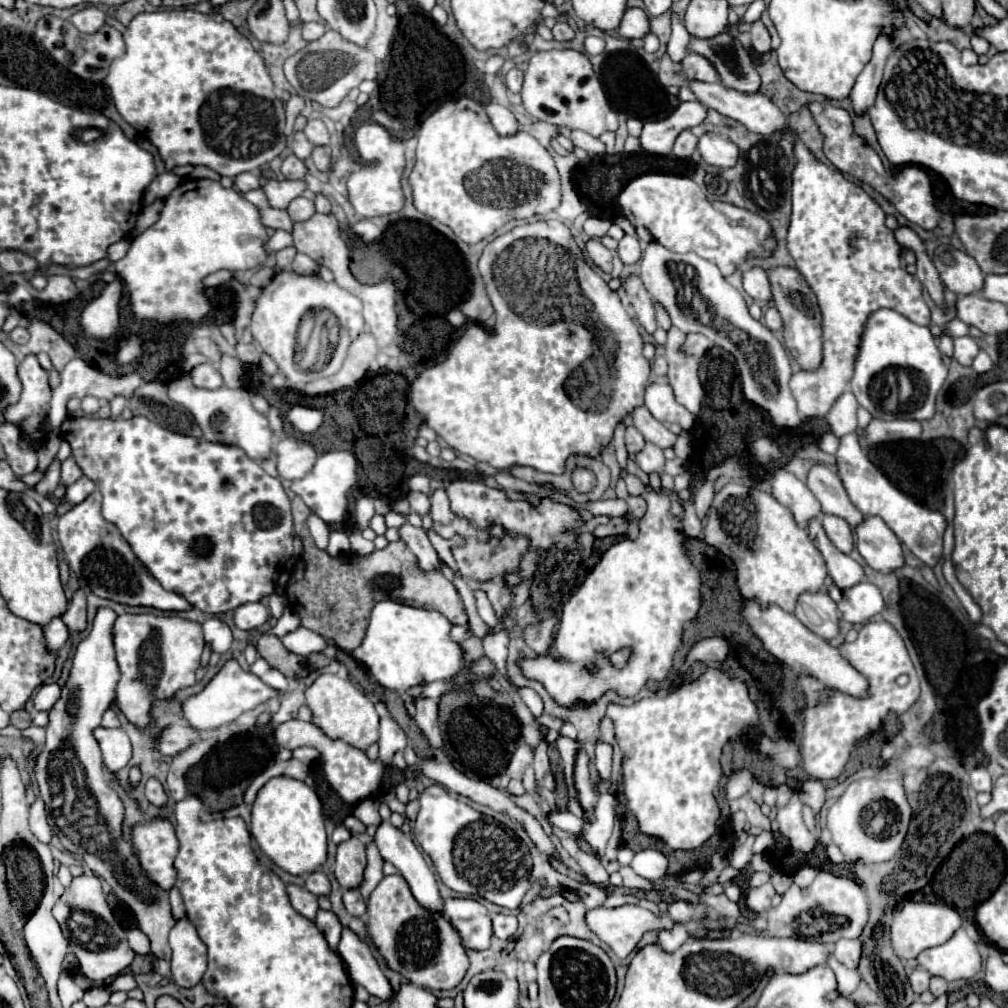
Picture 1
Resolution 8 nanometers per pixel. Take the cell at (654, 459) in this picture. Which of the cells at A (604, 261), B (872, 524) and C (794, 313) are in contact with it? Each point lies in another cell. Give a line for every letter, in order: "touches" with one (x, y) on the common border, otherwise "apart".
A: apart
B: apart
C: apart

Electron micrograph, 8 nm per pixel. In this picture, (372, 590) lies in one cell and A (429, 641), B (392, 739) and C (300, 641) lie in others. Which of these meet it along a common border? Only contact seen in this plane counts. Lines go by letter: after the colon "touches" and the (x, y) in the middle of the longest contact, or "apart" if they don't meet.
A: touches (405, 604)
B: apart
C: touches (315, 632)

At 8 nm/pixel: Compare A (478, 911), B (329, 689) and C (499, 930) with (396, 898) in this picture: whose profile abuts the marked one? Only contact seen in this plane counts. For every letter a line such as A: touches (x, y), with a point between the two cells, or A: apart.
A: touches (454, 929)
B: apart
C: apart

